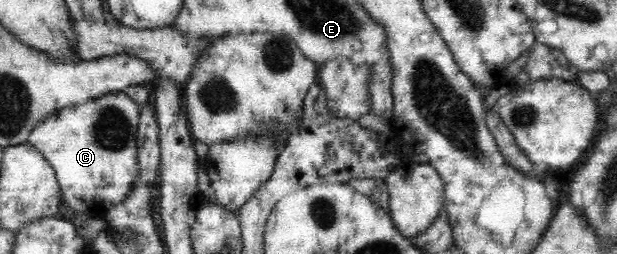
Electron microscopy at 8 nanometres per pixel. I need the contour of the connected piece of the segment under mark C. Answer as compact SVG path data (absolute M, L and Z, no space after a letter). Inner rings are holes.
M123 91L109 92L87 101L47 116L43 122L39 122L39 126L35 126L28 142L45 155L47 162L55 169L62 198L73 210L105 215L115 204L127 200L139 182L141 169L135 139L140 112L137 102Z

